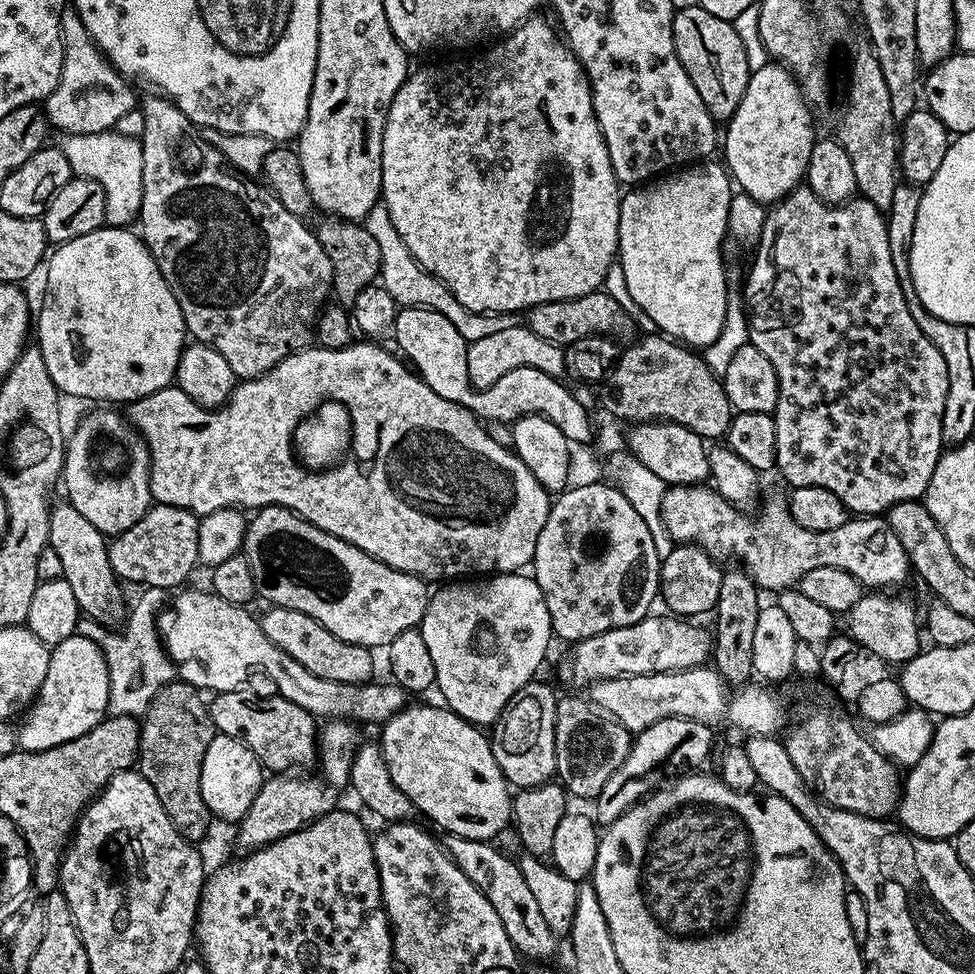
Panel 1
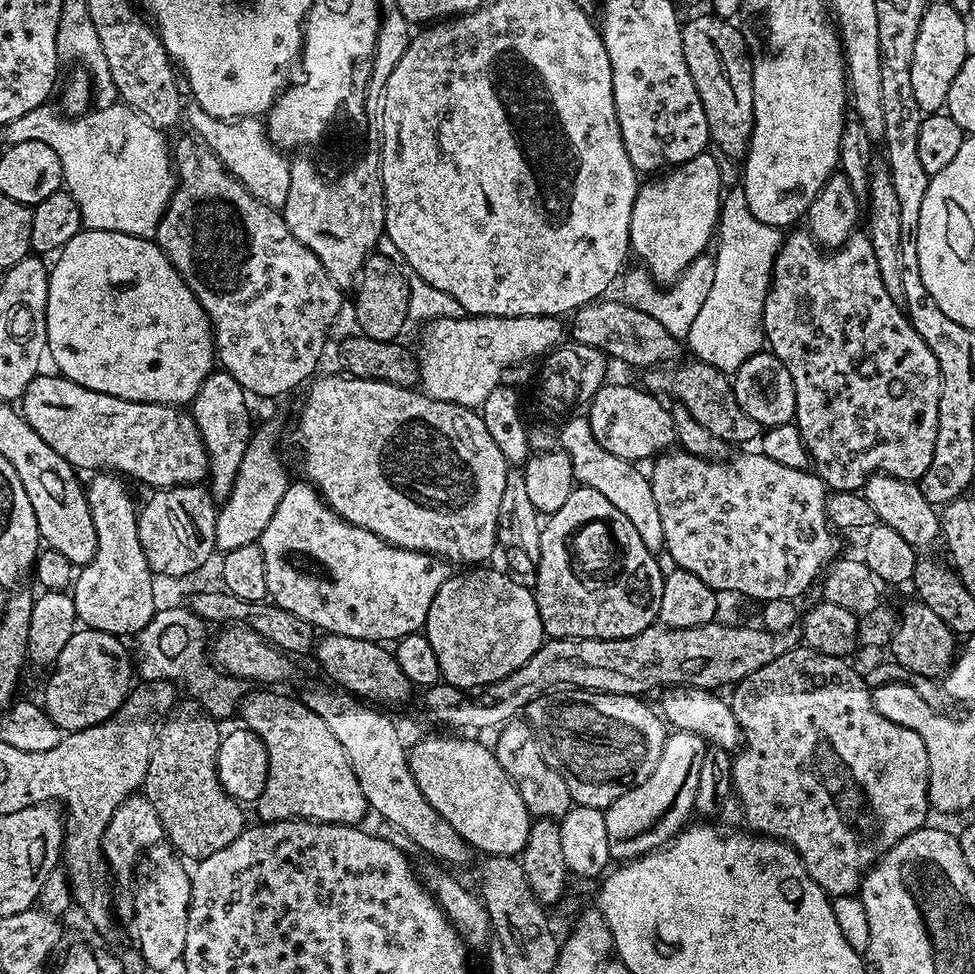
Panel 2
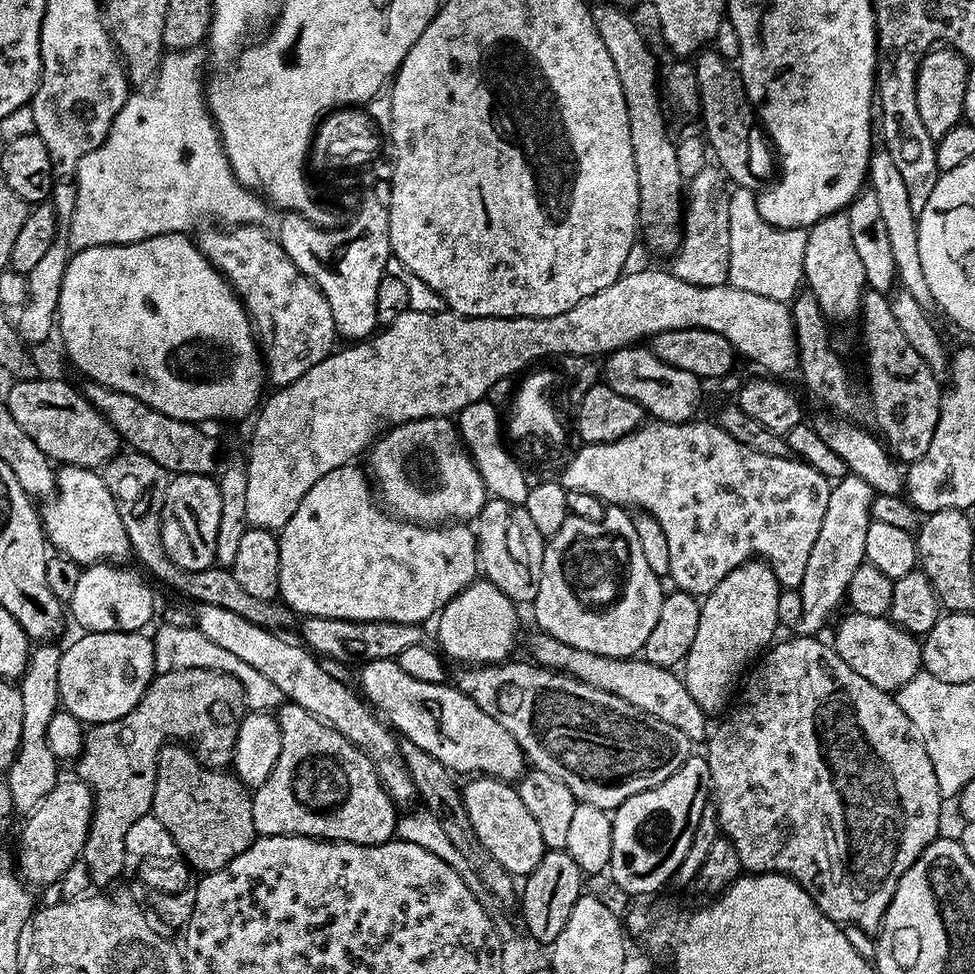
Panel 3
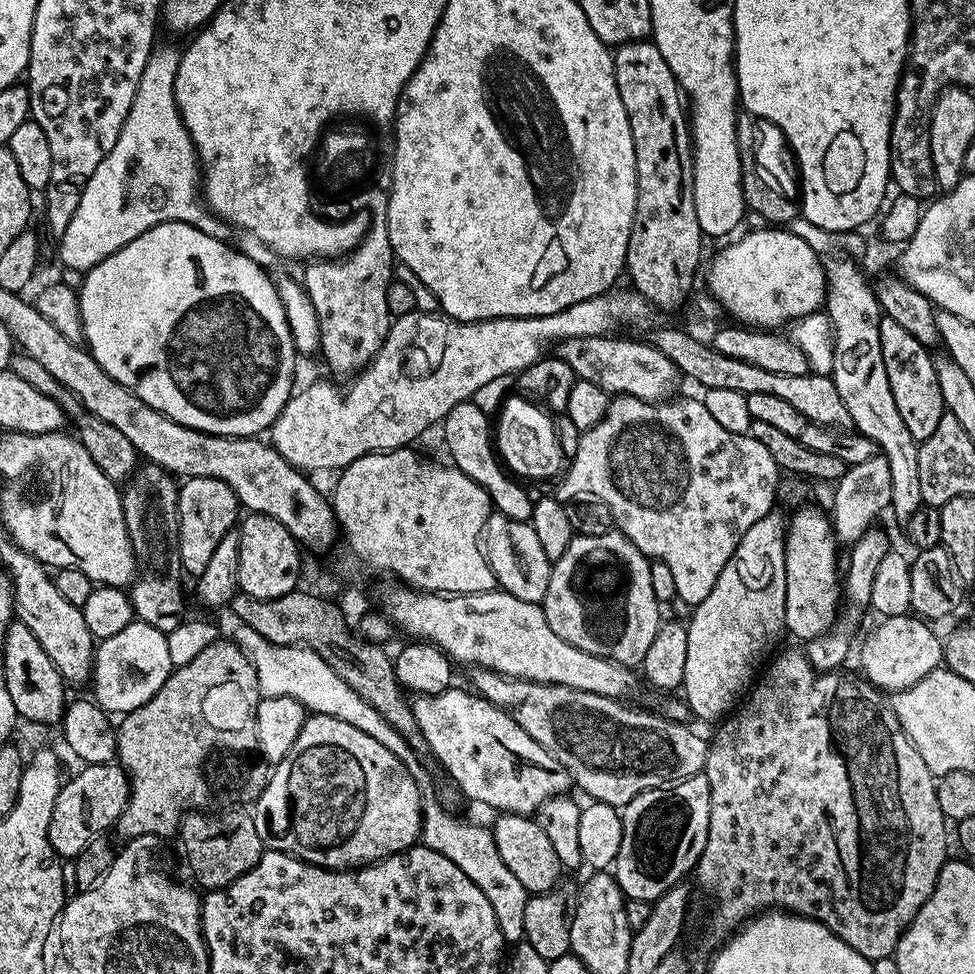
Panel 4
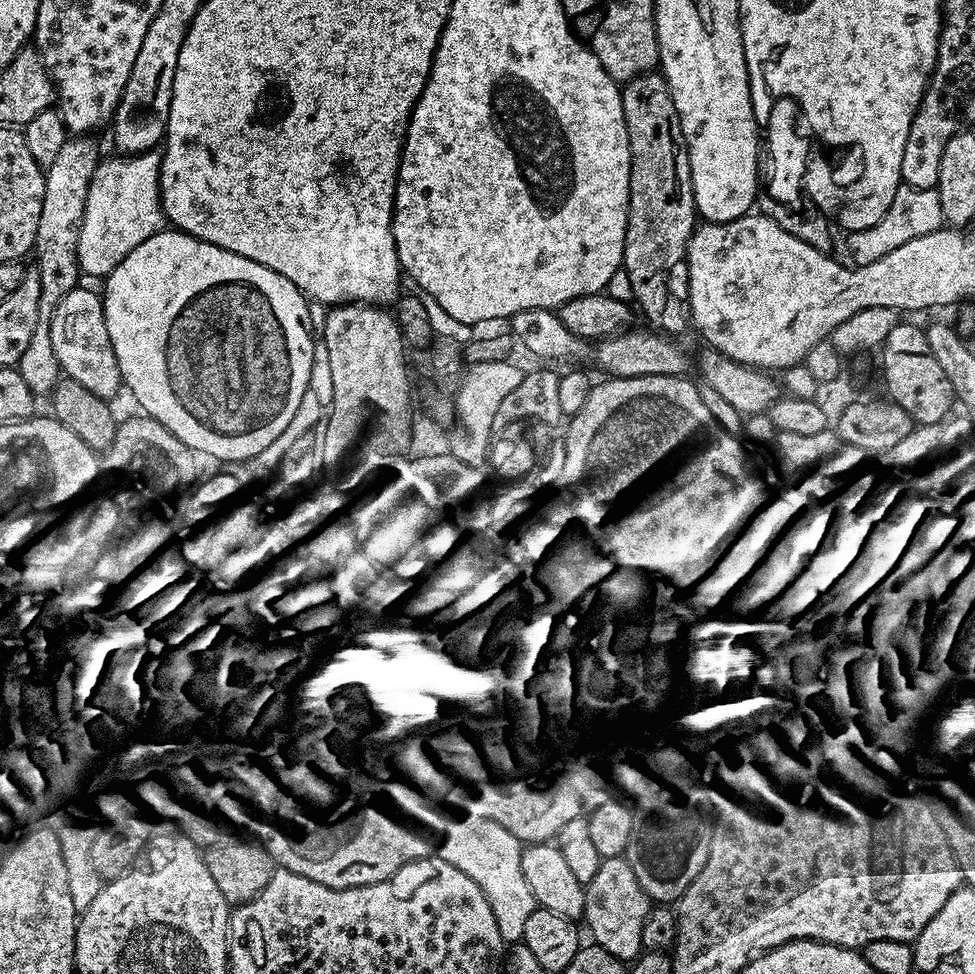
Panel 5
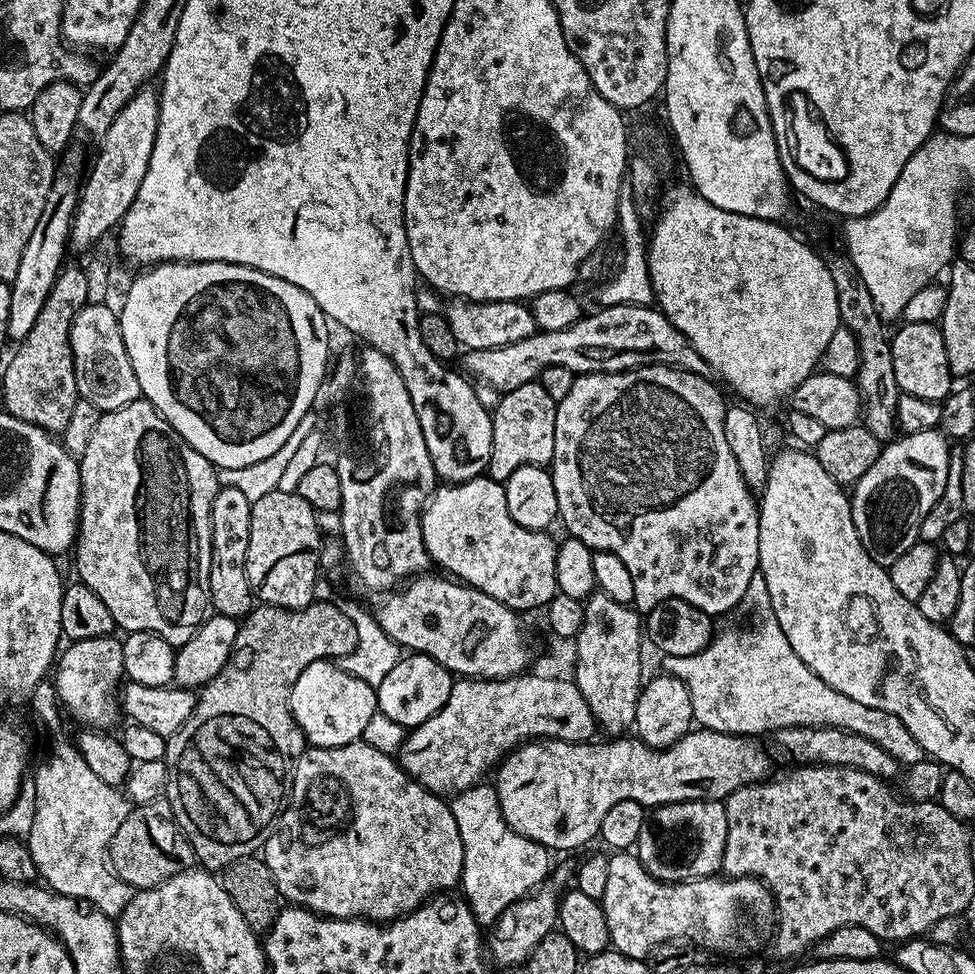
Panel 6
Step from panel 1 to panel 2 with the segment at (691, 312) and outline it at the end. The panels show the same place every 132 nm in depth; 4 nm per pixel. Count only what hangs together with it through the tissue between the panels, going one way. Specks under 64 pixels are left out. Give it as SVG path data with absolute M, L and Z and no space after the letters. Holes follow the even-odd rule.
M705 150L655 178L645 179L648 181L636 189L630 214L630 248L645 260L651 279L661 285L668 286L679 279L690 262L708 248L708 239L711 241L717 231L722 199L719 162L711 151Z

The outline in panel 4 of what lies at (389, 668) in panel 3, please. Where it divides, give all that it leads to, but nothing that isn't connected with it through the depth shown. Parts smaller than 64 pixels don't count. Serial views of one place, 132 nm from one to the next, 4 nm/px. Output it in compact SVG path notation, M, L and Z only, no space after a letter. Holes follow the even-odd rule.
M459 686L447 688L442 694L433 696L416 696L411 701L414 718L418 718L418 726L430 746L432 756L440 759L440 764L452 775L452 780L472 800L485 804L488 808L509 816L532 816L540 811L543 804L553 798L559 798L569 791L568 772L553 758L553 756L510 714L506 714L498 706L494 706L475 691L463 692Z

